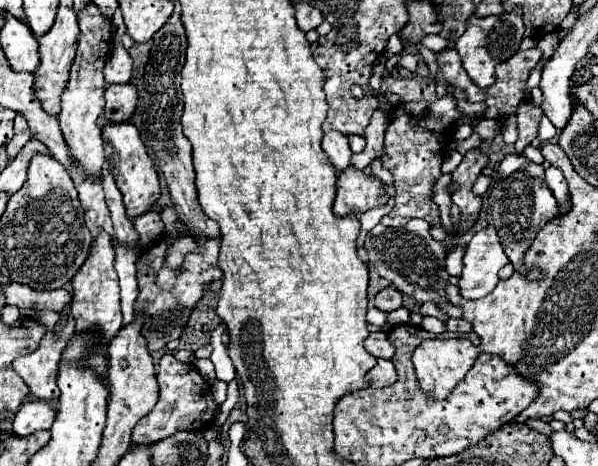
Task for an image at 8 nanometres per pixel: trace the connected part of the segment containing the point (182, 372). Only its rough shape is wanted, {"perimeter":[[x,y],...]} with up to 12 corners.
{"perimeter":[[165,362],[159,402],[135,426],[153,444],[211,424],[220,405],[195,366]]}

